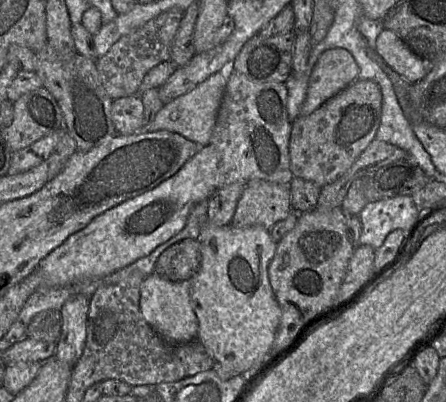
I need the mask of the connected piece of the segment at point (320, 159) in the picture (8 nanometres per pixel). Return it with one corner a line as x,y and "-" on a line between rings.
356,80
311,114
298,116
292,122
289,143
290,169
293,177
313,182
320,188
336,181
375,138
381,122
381,106
382,93
379,85
371,80

